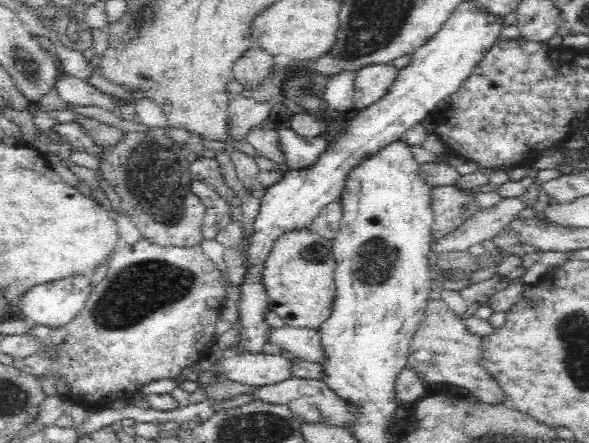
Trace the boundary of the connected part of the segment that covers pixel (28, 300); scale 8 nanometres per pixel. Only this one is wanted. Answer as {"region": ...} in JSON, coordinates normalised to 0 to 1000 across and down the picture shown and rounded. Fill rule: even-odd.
{"region":[[[122,623],[92,641],[71,641],[49,652],[34,675],[27,711],[56,725],[59,734],[97,740],[119,729],[141,700],[156,657],[154,623]]]}

